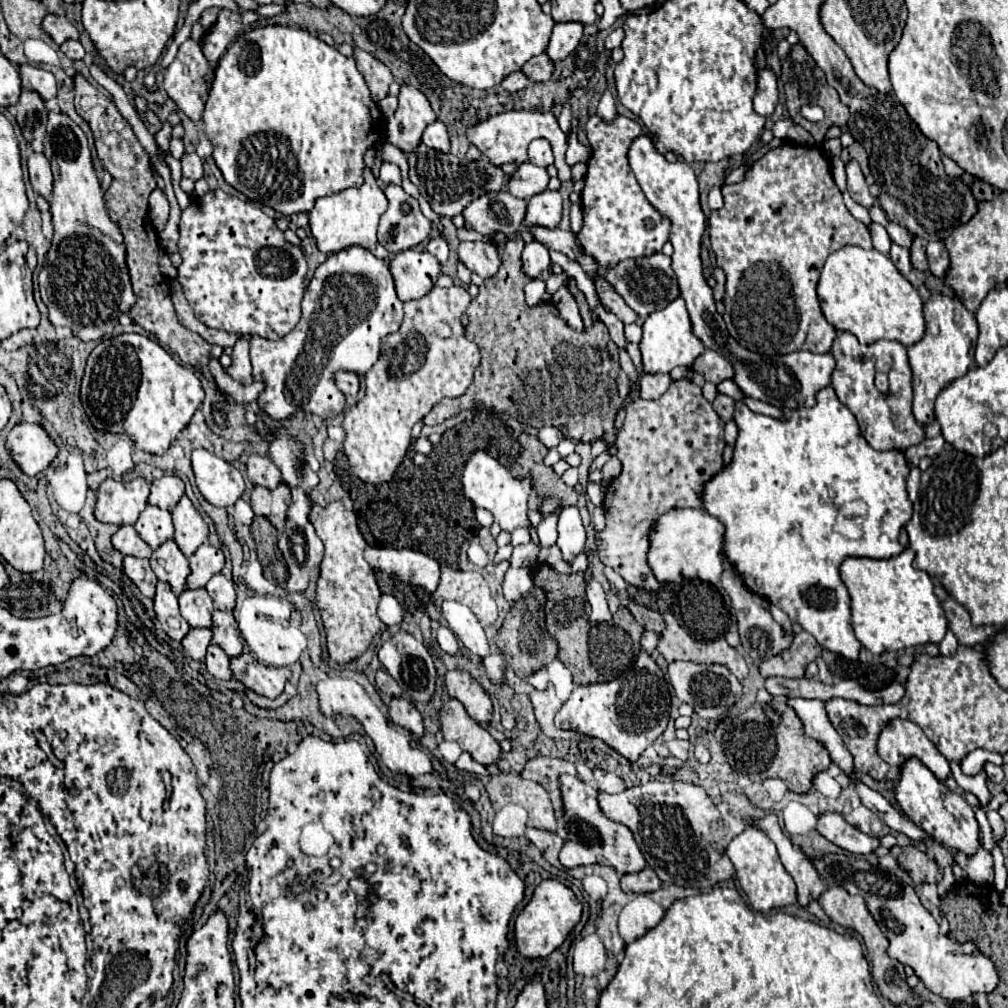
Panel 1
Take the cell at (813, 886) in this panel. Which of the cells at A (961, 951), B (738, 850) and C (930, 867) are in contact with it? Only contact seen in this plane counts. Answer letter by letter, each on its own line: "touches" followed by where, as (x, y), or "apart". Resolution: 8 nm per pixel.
A: touches (817, 872)
B: touches (780, 859)
C: apart

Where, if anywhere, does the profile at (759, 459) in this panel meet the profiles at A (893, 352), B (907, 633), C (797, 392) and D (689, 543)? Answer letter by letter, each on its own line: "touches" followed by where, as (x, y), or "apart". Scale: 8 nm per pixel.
A: touches (860, 426)
B: touches (849, 593)
C: touches (806, 406)
D: touches (721, 522)

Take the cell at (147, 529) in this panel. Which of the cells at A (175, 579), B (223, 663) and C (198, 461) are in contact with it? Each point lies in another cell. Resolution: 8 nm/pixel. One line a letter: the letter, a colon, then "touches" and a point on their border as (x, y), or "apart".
A: touches (162, 542)
B: apart
C: apart

